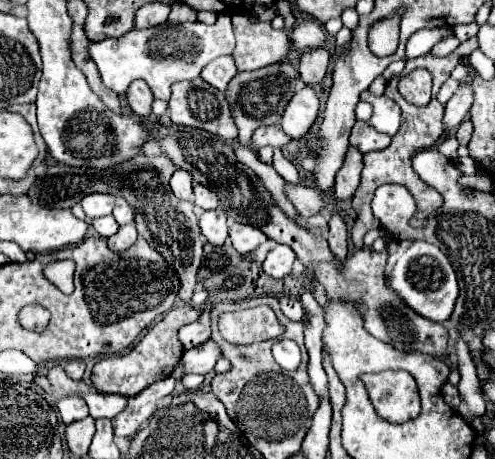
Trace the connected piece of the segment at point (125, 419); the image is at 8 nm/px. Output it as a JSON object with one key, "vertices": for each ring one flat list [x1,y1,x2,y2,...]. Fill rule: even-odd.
{"vertices":[[168,376,164,380,154,382,138,396,128,400,128,406,114,418,114,434,116,436,134,436,138,430,148,426,150,416,156,410,156,402,174,390,174,378]]}

